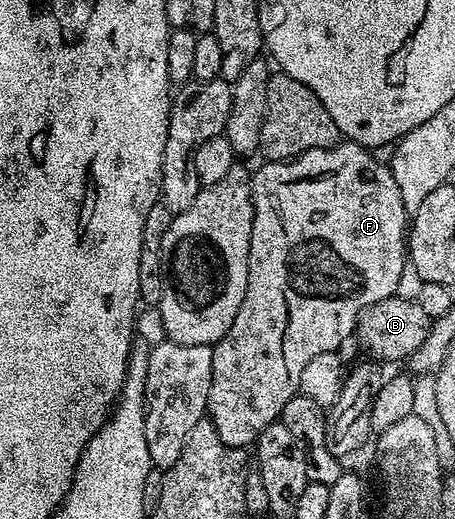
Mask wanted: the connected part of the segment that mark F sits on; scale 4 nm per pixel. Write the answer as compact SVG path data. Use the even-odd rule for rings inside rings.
M340 143L331 149L310 149L300 157L292 157L290 161L264 160L259 170L251 173L251 198L253 199L253 227L249 243L249 275L245 287L245 299L241 303L241 311L237 311L237 319L233 319L233 327L225 331L225 335L213 347L213 379L209 387L209 403L206 416L217 429L221 443L234 449L246 450L258 441L265 427L276 424L282 418L285 403L299 393L301 371L309 359L317 359L317 355L325 355L342 350L342 345L352 340L355 325L359 316L373 303L381 303L381 299L396 296L401 283L401 271L409 263L407 256L407 238L409 236L409 214L401 199L401 191L397 191L397 179L393 179L390 168L375 158L372 150L354 143Z

